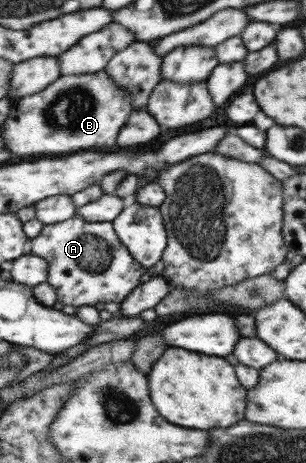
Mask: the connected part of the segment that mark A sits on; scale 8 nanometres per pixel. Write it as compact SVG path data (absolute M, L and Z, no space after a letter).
M73 216L67 221L44 225L38 236L30 240L31 254L43 258L49 264L47 282L54 288L56 298L62 305L94 306L97 302L120 303L131 290L140 284L139 276L145 272L127 252L112 230L111 222L85 222L81 216Z

